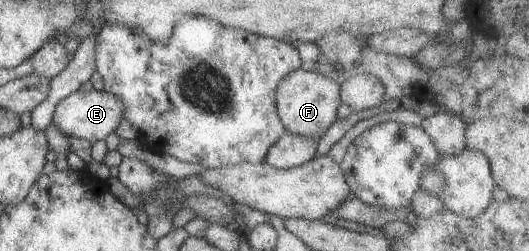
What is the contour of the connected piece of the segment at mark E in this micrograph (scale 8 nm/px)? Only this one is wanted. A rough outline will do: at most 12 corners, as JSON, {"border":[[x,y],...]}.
{"border":[[77,90],[53,121],[65,136],[93,144],[122,120],[120,97]]}

